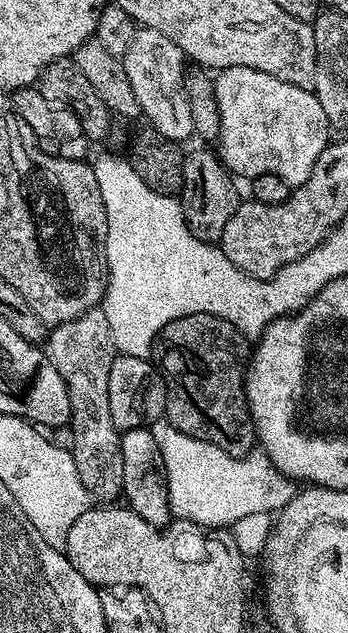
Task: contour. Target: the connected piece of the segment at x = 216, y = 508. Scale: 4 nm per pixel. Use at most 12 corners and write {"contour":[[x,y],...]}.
{"contour":[[150,430],[177,520],[228,529],[279,513],[297,484],[259,449],[228,455]]}

